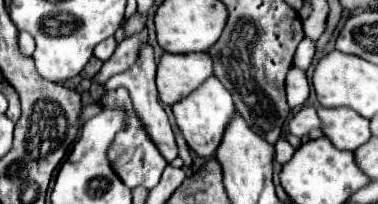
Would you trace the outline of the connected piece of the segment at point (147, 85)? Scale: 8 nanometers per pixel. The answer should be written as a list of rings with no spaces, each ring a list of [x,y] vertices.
[[[147,44],[141,48],[141,54],[139,54],[139,60],[129,68],[125,70],[123,74],[117,74],[113,76],[105,86],[103,86],[103,94],[101,98],[97,100],[97,104],[101,104],[103,96],[109,92],[109,90],[115,90],[119,86],[125,86],[131,94],[131,102],[133,102],[133,110],[145,130],[145,134],[149,134],[151,142],[155,142],[155,146],[159,148],[159,152],[163,154],[163,158],[167,162],[173,162],[177,158],[177,144],[175,144],[175,138],[173,138],[173,128],[171,128],[171,122],[159,102],[159,96],[157,96],[157,86],[155,86],[155,70],[157,70],[157,64],[153,60],[153,48]]]

